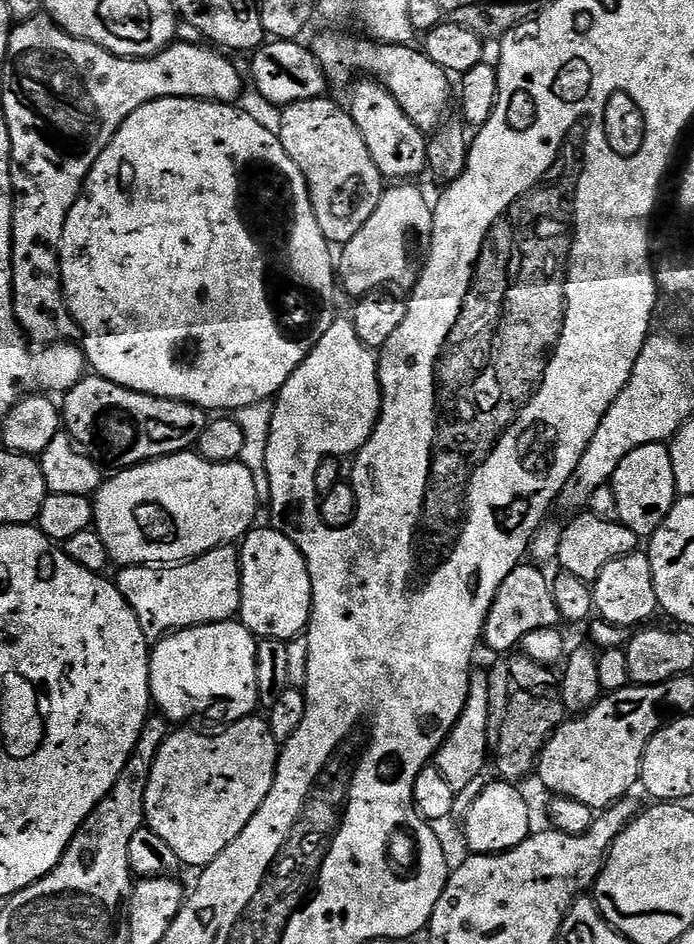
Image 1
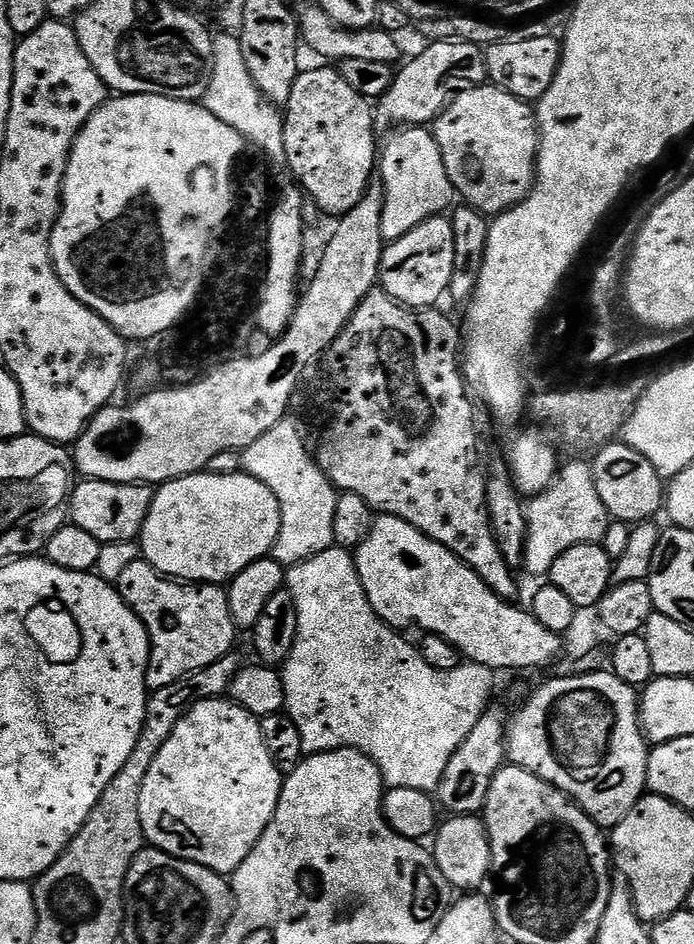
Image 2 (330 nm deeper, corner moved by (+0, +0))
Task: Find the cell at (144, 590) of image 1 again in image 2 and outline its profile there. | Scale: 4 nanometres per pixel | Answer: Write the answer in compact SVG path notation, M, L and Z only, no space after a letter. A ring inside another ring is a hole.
M143 558L130 562L122 578L118 578L114 584L148 631L152 645L146 670L149 689L170 686L233 651L232 643L236 640L238 629L232 620L228 594L223 587L165 578Z

